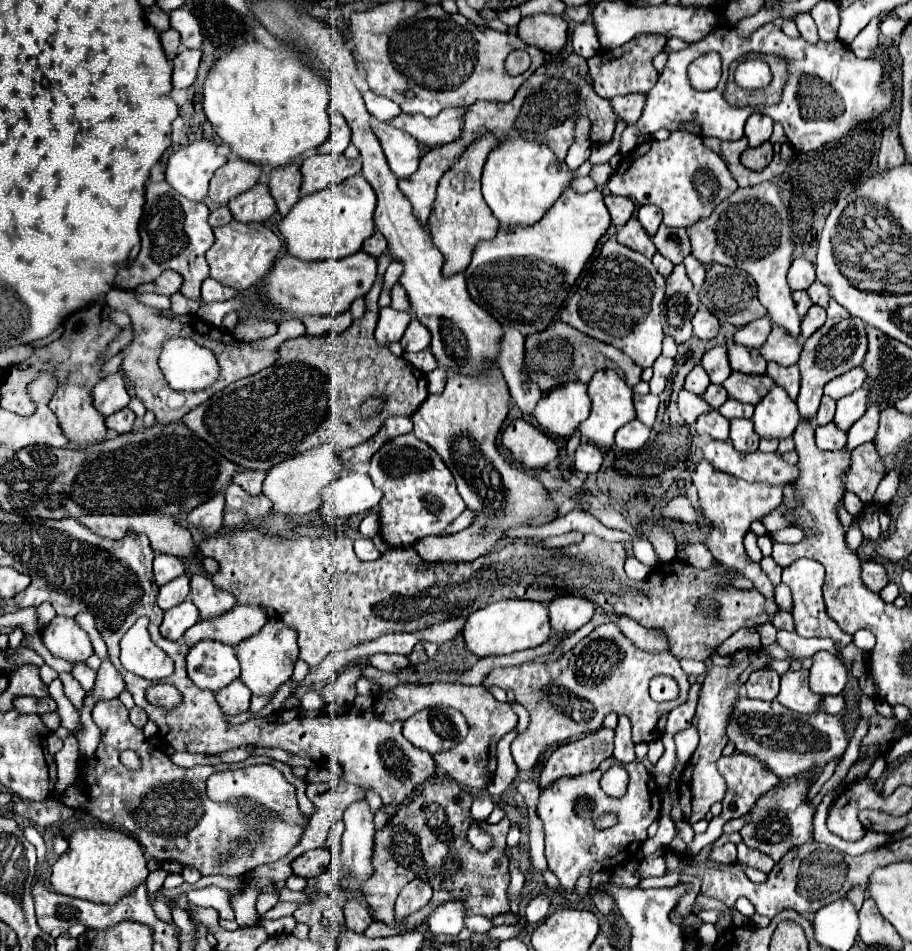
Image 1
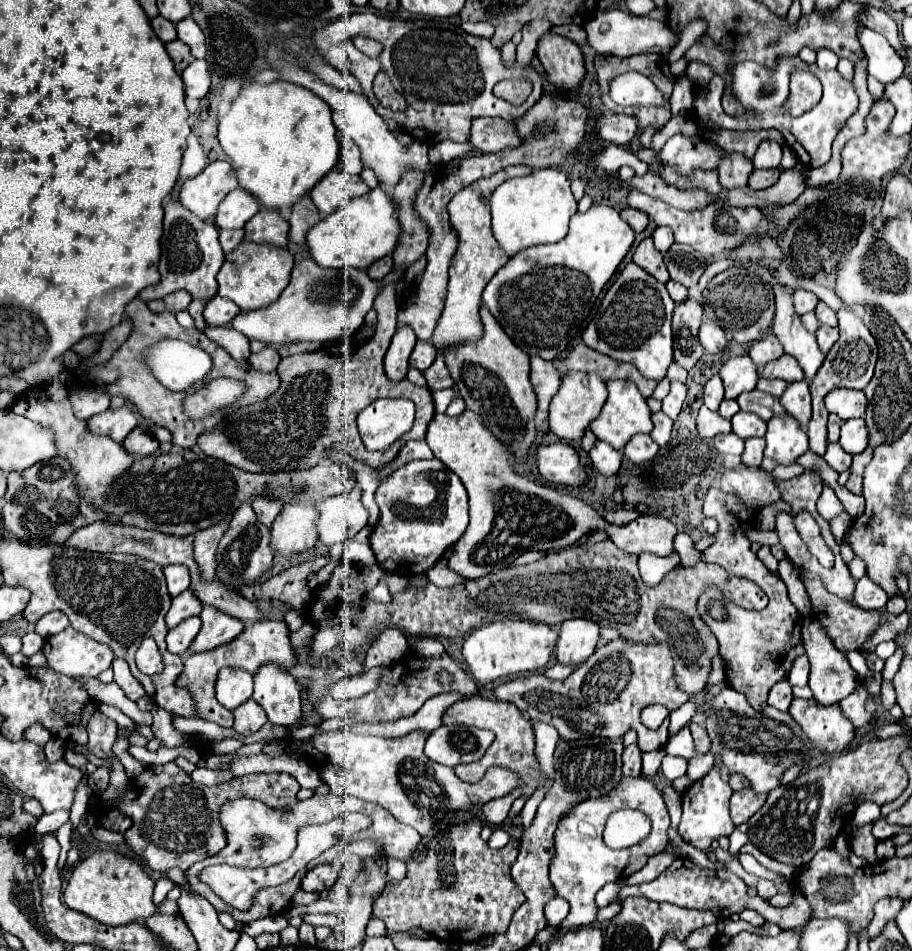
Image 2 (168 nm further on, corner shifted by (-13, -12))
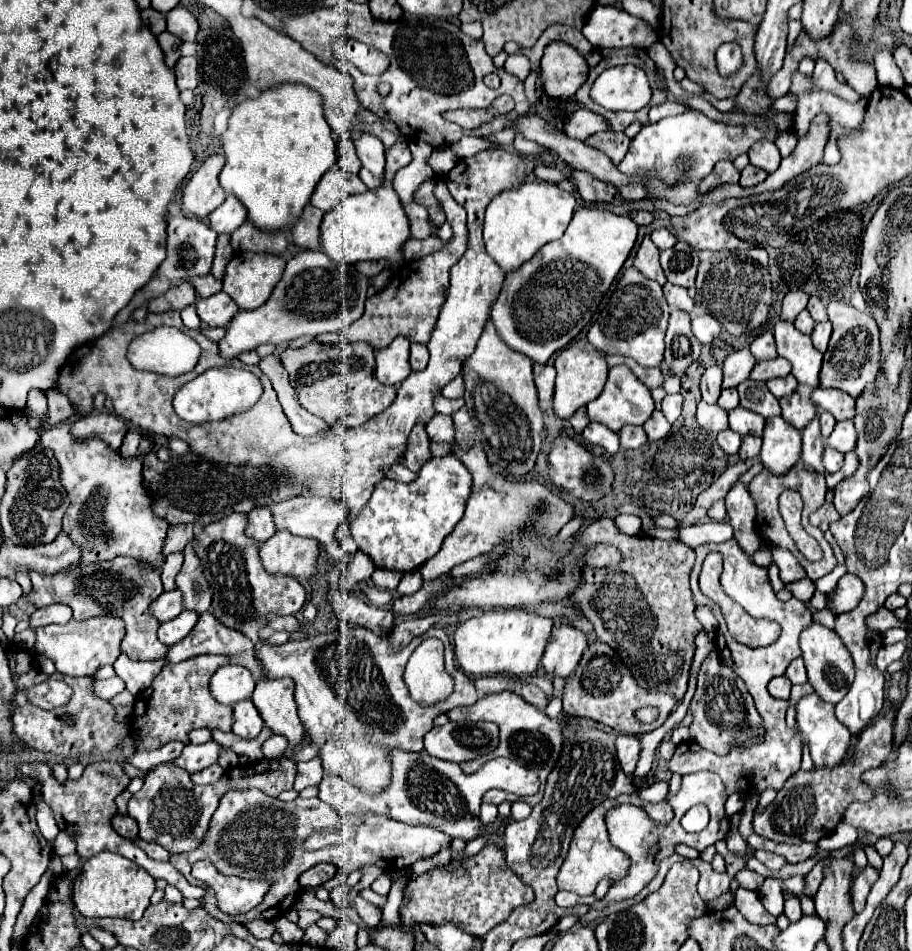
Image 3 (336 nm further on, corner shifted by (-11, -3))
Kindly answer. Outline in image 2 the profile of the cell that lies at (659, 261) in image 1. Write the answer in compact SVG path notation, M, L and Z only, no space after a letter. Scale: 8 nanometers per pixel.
M669 280L667 282L667 290L669 290L669 296L675 300L675 302L683 302L687 298L687 288L683 284L677 284L675 280Z

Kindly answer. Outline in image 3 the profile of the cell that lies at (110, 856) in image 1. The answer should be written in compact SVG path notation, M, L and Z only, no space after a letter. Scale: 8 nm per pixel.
M103 851L81 865L73 885L73 903L75 909L89 919L111 917L137 921L149 907L153 891L155 879L147 871L141 871L141 867L137 867L131 859L125 859L119 853Z

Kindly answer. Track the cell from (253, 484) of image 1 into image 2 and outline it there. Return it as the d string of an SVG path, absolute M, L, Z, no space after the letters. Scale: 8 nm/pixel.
M253 496L251 498L251 504L253 504L253 510L257 514L257 518L267 524L271 528L275 516L281 512L283 508L283 502L281 500L273 500L273 498L267 498L267 496Z

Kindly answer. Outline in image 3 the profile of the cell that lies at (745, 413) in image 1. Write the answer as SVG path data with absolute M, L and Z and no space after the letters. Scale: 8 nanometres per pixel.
M737 407L733 411L729 411L729 429L737 431L739 435L757 435L761 437L763 433L763 427L765 427L765 419L749 409L743 409L743 407Z

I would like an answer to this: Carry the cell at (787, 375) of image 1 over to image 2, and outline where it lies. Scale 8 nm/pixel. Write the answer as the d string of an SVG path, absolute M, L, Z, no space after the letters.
M805 380L791 382L781 396L781 404L791 416L799 420L801 428L807 428L807 422L811 418L811 394L809 384Z

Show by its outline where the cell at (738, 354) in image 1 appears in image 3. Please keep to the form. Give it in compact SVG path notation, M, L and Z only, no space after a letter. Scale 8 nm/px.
M787 375L787 377L781 377L781 379L769 379L767 383L769 391L781 399L785 395L793 395L795 389L797 389L797 379L793 379L793 375Z

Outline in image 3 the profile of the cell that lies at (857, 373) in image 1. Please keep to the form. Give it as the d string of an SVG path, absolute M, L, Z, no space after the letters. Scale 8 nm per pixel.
M819 387L817 391L811 393L811 401L823 411L829 411L837 421L853 419L855 415L855 399L851 395L845 395L845 391Z

